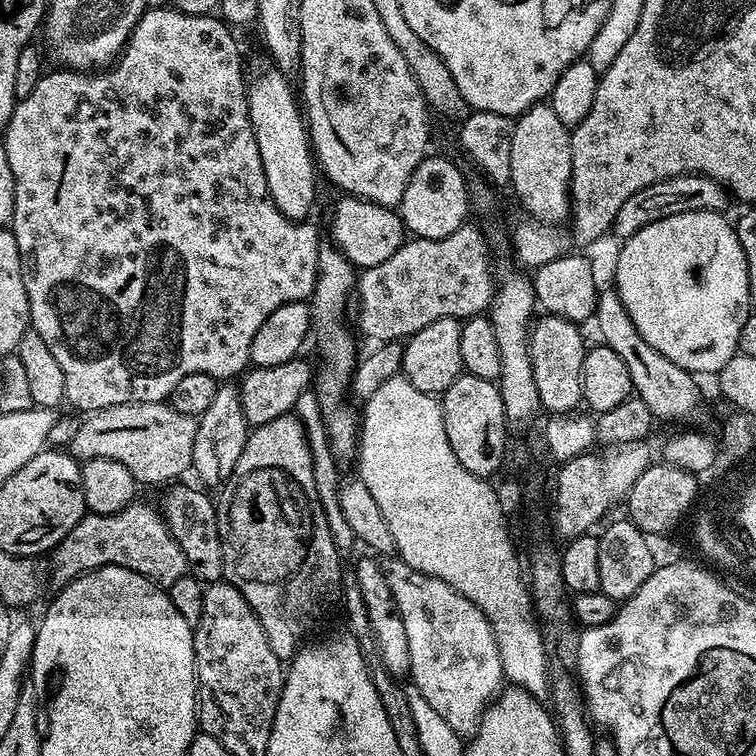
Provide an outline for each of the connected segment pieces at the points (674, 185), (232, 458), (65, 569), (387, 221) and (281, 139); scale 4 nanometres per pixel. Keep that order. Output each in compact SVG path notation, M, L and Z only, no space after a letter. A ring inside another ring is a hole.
M672 176L669 180L659 180L636 194L630 194L626 202L614 214L614 222L610 229L611 235L620 236L621 241L629 240L638 230L642 230L644 224L666 218L670 214L682 214L683 212L718 212L723 213L724 207L730 201L730 193L709 176Z
M224 382L217 387L210 407L196 421L194 434L194 458L191 471L201 480L203 487L216 490L230 478L234 466L238 466L238 458L242 458L242 450L248 441L250 426L244 417L240 405L240 390L235 383Z
M133 502L109 516L86 514L59 540L50 553L50 580L63 586L96 568L118 566L134 570L161 586L178 582L188 571L188 563L178 542L172 537L159 507Z
M344 194L339 198L341 200L332 208L331 243L357 269L363 270L378 266L378 262L386 262L390 254L406 243L406 229L399 211L361 200L358 196Z
M267 66L247 85L248 113L266 174L266 186L274 206L286 218L297 222L309 219L308 211L316 200L318 165L308 138L305 117L298 96L292 93L289 77L283 76L275 66Z

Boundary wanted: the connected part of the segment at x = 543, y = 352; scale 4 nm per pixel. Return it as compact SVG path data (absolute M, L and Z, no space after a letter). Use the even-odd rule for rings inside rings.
M541 315L528 334L530 362L534 366L534 386L538 386L540 407L545 413L575 412L581 407L582 362L586 351L584 336L577 325L561 316Z

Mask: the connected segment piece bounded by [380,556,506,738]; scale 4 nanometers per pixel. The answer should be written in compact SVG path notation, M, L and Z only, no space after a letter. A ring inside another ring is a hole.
M400 557L383 559L380 569L386 575L386 582L389 583L390 592L398 606L398 614L402 614L402 622L406 625L406 642L410 645L411 687L416 688L418 694L426 698L426 702L430 702L430 707L442 714L442 718L446 718L450 730L454 730L462 738L471 737L506 680L504 660L498 654L498 642L486 614L482 614L482 610L478 610L478 606L474 606L470 598L458 594L458 590L454 590L446 582L430 574L422 574L422 570L414 570L414 566Z

